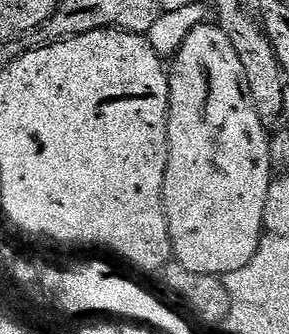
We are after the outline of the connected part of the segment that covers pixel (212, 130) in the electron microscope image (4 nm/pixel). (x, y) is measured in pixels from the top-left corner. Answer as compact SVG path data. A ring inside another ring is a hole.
M215 23L198 25L185 39L181 51L175 54L169 65L169 115L167 116L167 134L169 135L169 155L167 156L167 170L165 171L165 183L163 184L163 210L167 216L169 227L169 239L171 240L171 252L178 264L184 265L194 273L214 273L226 275L233 271L241 271L253 255L257 255L259 242L265 236L263 228L263 216L265 215L265 199L269 195L269 187L273 180L271 156L269 155L268 126L257 115L257 111L251 102L249 93L245 88L241 59L237 57L237 51L231 40L225 35L225 31Z

